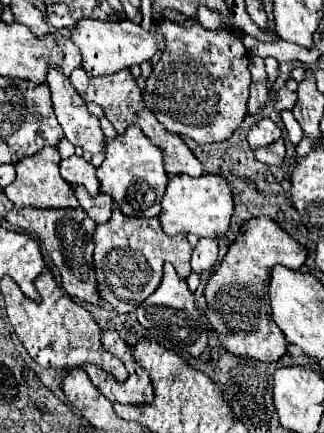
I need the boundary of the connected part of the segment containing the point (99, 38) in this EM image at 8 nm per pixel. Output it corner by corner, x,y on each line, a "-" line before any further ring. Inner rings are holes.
82,18
80,22
76,22
76,26
70,28
70,40
82,52
82,68
92,76
114,74
116,70
142,64
144,60
150,60
156,50
164,48
164,38
160,32
158,36
152,36
150,32
144,32
142,28
138,28
138,24
102,22
102,20
90,20
90,18

